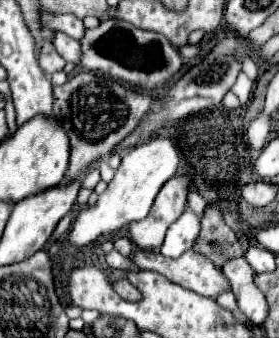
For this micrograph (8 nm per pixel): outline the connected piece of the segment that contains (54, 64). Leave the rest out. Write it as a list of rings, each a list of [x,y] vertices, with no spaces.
[[[47,34],[47,38],[45,38],[45,44],[43,44],[41,56],[39,56],[39,64],[41,64],[41,68],[47,74],[53,74],[57,70],[63,70],[63,66],[65,66],[65,60],[57,54],[57,50],[55,50],[55,46],[51,42],[51,34]]]

